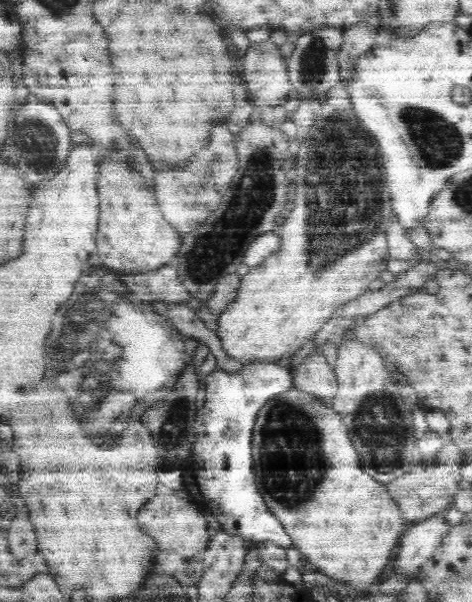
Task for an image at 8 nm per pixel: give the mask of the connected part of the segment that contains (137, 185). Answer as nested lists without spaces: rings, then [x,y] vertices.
[[[118,153],[110,155],[110,165],[102,165],[102,173],[98,179],[100,189],[100,229],[98,229],[98,253],[106,267],[120,271],[120,273],[152,273],[164,265],[174,264],[182,247],[184,234],[168,225],[160,213],[155,194],[148,191],[148,187],[142,183],[140,177],[134,177],[134,171],[130,171],[122,161],[116,157]]]

